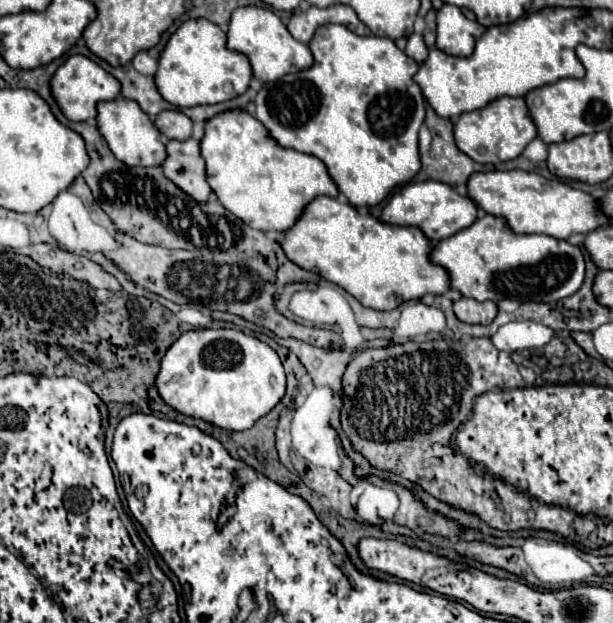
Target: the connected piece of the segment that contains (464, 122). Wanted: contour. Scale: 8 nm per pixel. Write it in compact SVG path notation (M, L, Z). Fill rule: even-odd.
M499 97L483 109L459 115L455 121L457 147L473 161L483 165L485 163L495 165L495 157L499 161L509 161L519 157L535 137L537 137L537 125L523 97Z

